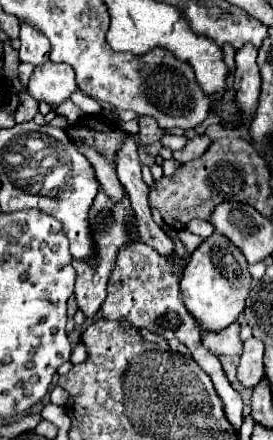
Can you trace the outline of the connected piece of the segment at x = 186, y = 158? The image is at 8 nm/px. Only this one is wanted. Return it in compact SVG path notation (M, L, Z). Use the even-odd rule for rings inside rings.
M206 134L192 136L192 138L188 140L188 144L186 144L182 150L174 152L174 160L178 160L180 164L184 164L184 162L190 162L192 158L198 158L198 156L202 156L202 154L206 152L206 148L208 148L208 146L210 146L210 138L208 138Z

